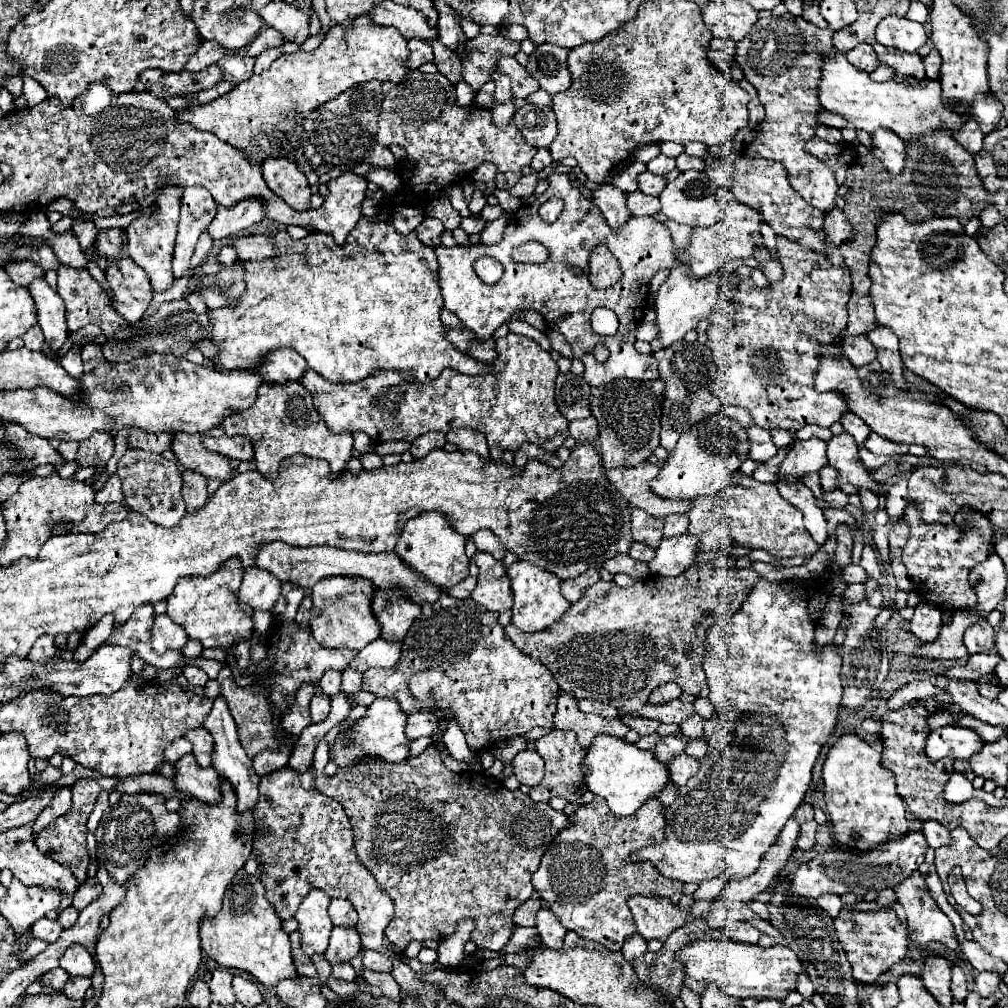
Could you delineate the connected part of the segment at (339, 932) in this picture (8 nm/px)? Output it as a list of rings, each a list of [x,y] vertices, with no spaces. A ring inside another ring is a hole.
[[[335,927],[331,933],[329,949],[325,951],[325,959],[329,965],[351,961],[361,951],[361,939],[357,929]]]

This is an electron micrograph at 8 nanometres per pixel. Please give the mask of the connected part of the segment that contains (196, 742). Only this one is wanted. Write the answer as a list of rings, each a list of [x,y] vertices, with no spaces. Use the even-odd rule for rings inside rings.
[[[203,727],[189,729],[185,737],[193,743],[193,755],[201,767],[211,767],[211,751],[213,751],[213,737]]]

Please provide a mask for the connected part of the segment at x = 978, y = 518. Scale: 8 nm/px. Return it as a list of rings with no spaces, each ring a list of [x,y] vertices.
[[[909,505],[905,511],[905,519],[911,527],[909,533],[909,541],[905,545],[903,551],[903,565],[907,567],[909,579],[913,583],[913,591],[917,595],[921,595],[921,599],[925,601],[933,601],[935,605],[943,607],[943,609],[965,609],[965,607],[973,607],[973,603],[977,601],[973,587],[969,585],[969,571],[985,561],[989,557],[989,545],[993,543],[993,525],[991,521],[985,519],[985,515],[977,515],[977,511],[959,511],[955,515],[955,521],[949,525],[941,525],[940,523],[921,523],[917,507]]]

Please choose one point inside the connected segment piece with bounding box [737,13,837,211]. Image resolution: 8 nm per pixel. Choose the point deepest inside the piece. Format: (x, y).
(781, 58)

